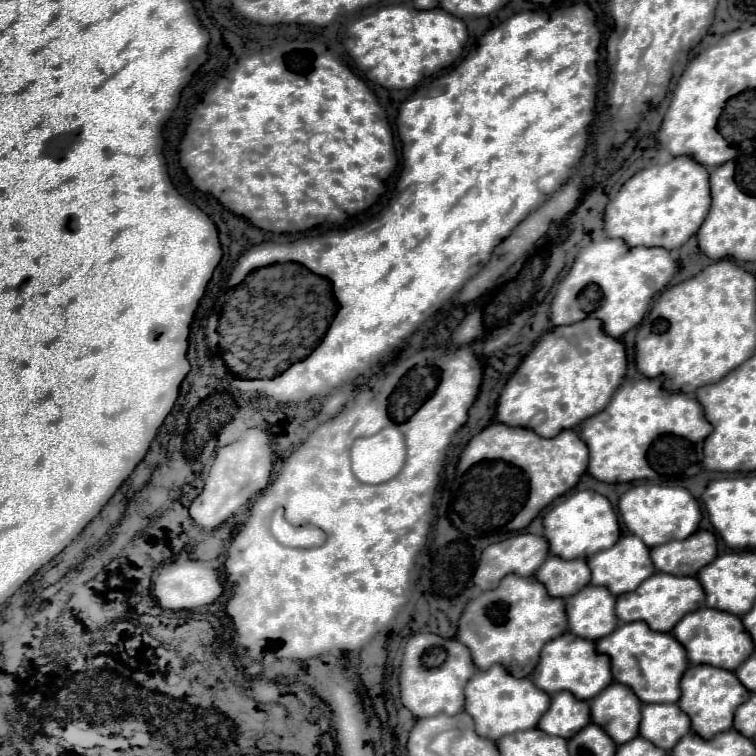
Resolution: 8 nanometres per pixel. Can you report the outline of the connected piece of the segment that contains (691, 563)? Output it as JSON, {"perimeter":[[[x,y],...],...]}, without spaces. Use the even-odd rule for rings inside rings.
{"perimeter":[[[698,530],[686,540],[674,540],[650,550],[652,564],[658,572],[672,576],[696,576],[702,566],[716,558],[716,536],[708,530]]]}

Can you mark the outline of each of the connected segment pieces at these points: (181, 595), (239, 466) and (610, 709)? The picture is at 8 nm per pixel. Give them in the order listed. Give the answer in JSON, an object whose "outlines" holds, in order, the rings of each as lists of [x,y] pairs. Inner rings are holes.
{"outlines":[[[[178,560],[158,568],[158,574],[152,582],[152,596],[164,610],[192,610],[206,604],[212,604],[222,594],[222,586],[218,582],[218,572],[212,566],[204,566],[204,562],[196,560]]],[[[256,428],[256,432],[250,432],[250,436],[218,450],[202,492],[190,504],[190,518],[196,526],[204,530],[214,530],[222,522],[226,522],[236,510],[250,504],[250,500],[268,486],[272,470],[270,442],[270,432],[266,428]]],[[[612,682],[602,694],[590,700],[592,722],[606,730],[618,746],[638,736],[640,708],[642,702],[634,698],[634,692],[618,682]]]]}

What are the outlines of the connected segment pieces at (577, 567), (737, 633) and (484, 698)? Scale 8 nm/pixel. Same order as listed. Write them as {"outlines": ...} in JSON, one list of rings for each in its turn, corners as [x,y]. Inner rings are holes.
{"outlines":[[[[548,556],[538,568],[536,580],[542,582],[552,598],[568,598],[590,582],[590,568],[586,560],[562,560]]],[[[700,608],[696,612],[686,614],[674,626],[672,636],[686,648],[688,662],[694,666],[710,664],[710,666],[732,672],[754,652],[754,644],[750,636],[746,634],[746,630],[742,630],[742,620],[734,614],[726,614],[726,612],[710,610],[710,608]]],[[[492,666],[486,672],[478,672],[466,684],[464,710],[474,718],[476,734],[494,742],[506,734],[536,728],[538,718],[546,712],[546,706],[550,706],[548,694],[542,694],[530,678],[514,678],[506,674],[504,666]]]]}

